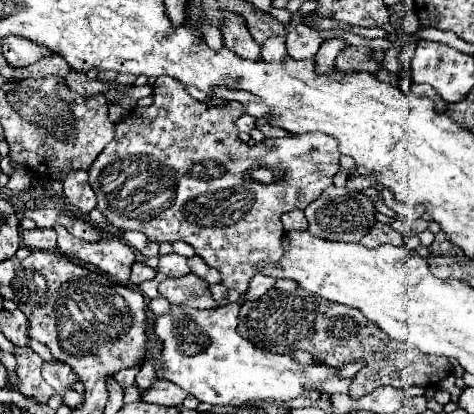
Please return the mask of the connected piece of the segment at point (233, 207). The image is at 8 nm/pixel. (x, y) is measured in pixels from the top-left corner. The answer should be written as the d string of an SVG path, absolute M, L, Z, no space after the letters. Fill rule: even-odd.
M156 78L154 82L154 92L152 92L152 106L136 110L136 114L128 116L128 120L122 120L120 124L116 124L116 136L114 140L102 150L102 154L94 160L94 164L90 166L90 186L94 188L96 196L98 196L98 208L104 212L104 216L108 218L108 222L116 228L116 230L138 230L144 232L148 236L150 242L174 242L174 240L184 240L188 244L194 246L196 254L212 268L216 268L222 274L222 284L226 288L232 288L236 292L246 292L250 280L260 272L258 266L262 264L278 264L282 260L282 236L284 236L284 228L280 222L280 216L284 212L292 212L292 210L304 210L310 202L314 202L334 180L334 174L338 172L338 140L334 136L322 134L322 132L314 132L314 134L296 134L292 138L278 138L278 140L266 140L268 144L256 144L256 146L248 146L238 138L238 128L236 128L236 120L238 116L242 116L242 104L240 102L230 102L224 106L208 106L196 98L192 98L186 92L186 84L174 80L174 78ZM254 168L268 168L274 172L274 182L270 184L262 184L258 180L254 180L250 176L250 172Z

